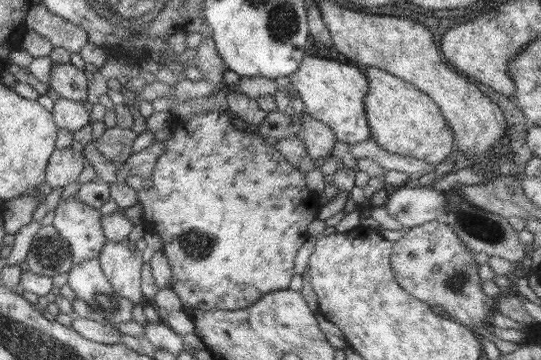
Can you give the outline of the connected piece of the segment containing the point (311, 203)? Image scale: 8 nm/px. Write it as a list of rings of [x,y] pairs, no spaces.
[[[212,110],[190,115],[190,117],[172,117],[170,121],[171,135],[168,140],[164,141],[166,151],[162,155],[158,155],[158,159],[156,159],[152,177],[150,177],[152,178],[151,189],[145,189],[144,177],[139,175],[128,176],[124,182],[136,191],[137,199],[144,211],[142,224],[145,230],[158,234],[163,239],[163,252],[172,267],[172,289],[180,297],[184,308],[198,308],[204,311],[244,309],[271,291],[288,289],[295,276],[294,257],[300,246],[309,238],[308,225],[317,219],[322,207],[317,194],[306,185],[307,175],[292,166],[276,149],[273,142],[263,138],[255,128],[238,129],[232,123],[232,116],[229,112]]]

